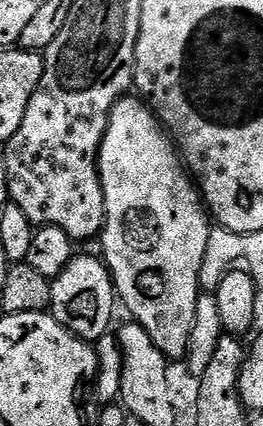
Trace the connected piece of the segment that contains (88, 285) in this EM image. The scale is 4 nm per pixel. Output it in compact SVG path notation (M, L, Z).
M90 255L73 256L70 264L58 277L52 279L52 317L58 320L74 336L94 344L104 334L109 333L112 313L118 310L118 295L112 282L112 273L99 257Z

